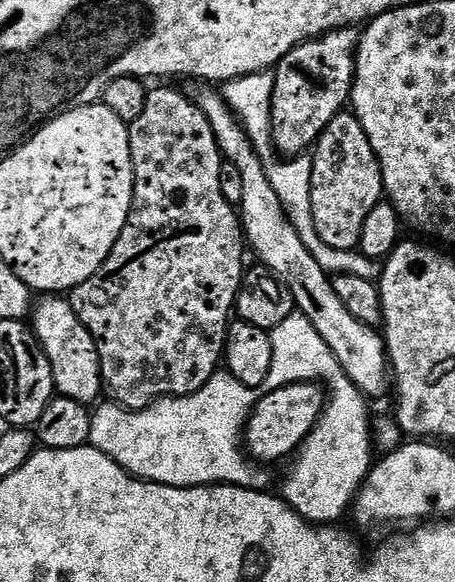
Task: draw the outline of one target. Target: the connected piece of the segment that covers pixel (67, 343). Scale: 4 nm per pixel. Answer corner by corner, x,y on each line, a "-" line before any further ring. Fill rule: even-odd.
46,296
41,300
43,302
39,306
37,303
32,310
32,329
38,345
50,361
55,391
63,398
71,398
83,404
97,403
103,397
104,391
100,356
93,336
88,328
84,328
84,324
80,324
76,312
65,297

